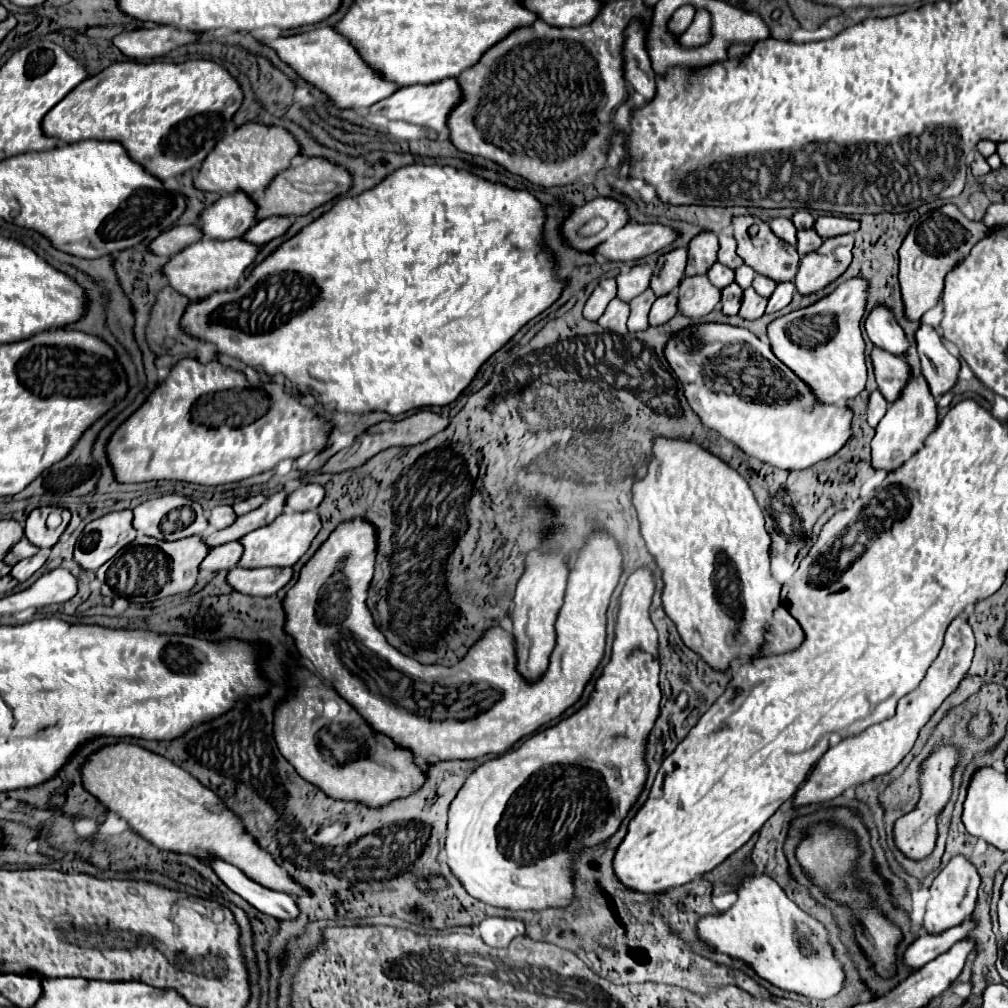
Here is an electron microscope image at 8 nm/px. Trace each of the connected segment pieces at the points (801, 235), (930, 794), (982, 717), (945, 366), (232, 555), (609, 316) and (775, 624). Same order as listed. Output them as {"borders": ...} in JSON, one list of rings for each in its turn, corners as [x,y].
{"borders":[[[[799,230],[797,232],[797,238],[799,238],[799,246],[797,246],[797,252],[803,256],[803,254],[809,254],[813,250],[817,250],[821,246],[821,236],[815,232],[815,230]]],[[[943,746],[943,748],[935,750],[923,762],[923,768],[921,768],[921,778],[919,778],[919,782],[921,782],[921,800],[919,800],[917,808],[895,822],[893,842],[911,860],[923,860],[935,848],[937,814],[945,806],[945,802],[949,800],[949,796],[951,796],[951,774],[953,774],[953,768],[955,768],[957,760],[959,760],[959,754],[951,746]]],[[[977,712],[969,724],[969,730],[975,734],[975,736],[987,736],[991,732],[989,728],[991,724],[991,716],[987,712]]],[[[921,324],[915,340],[921,358],[921,372],[931,388],[931,394],[939,398],[941,394],[949,392],[957,382],[959,360],[943,346],[941,336],[933,326]]],[[[227,542],[227,544],[221,544],[217,548],[211,548],[199,568],[209,570],[209,572],[231,570],[237,566],[241,554],[243,554],[243,546],[239,542]]],[[[615,298],[615,300],[611,300],[611,304],[603,312],[603,316],[597,320],[597,324],[611,332],[623,334],[623,332],[627,332],[627,318],[629,318],[629,304]]],[[[777,606],[773,612],[773,622],[769,624],[769,638],[759,648],[757,656],[783,654],[787,650],[797,648],[801,642],[803,642],[801,626],[783,606]]]]}

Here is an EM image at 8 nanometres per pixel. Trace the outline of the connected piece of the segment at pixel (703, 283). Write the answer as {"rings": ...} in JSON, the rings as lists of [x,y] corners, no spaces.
{"rings":[[[705,274],[685,276],[679,284],[679,312],[689,318],[701,318],[709,314],[721,298],[721,290],[715,288]]]}

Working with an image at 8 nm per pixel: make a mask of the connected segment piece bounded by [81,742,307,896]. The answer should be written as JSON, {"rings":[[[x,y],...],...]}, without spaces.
{"rings":[[[107,744],[87,756],[81,766],[81,782],[89,794],[93,794],[107,810],[113,810],[127,820],[127,824],[153,846],[169,852],[191,854],[195,858],[217,856],[241,868],[251,880],[257,880],[271,890],[307,896],[307,890],[293,882],[287,872],[279,868],[255,840],[251,840],[243,830],[241,820],[229,812],[223,800],[183,768],[171,764],[171,760],[137,744]]]}

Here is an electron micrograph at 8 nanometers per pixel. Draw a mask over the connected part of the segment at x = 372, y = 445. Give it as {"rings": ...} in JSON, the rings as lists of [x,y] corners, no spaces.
{"rings":[[[421,410],[417,414],[411,414],[407,416],[405,420],[399,420],[399,422],[379,422],[375,426],[371,426],[369,430],[365,430],[361,436],[357,436],[357,440],[339,450],[337,454],[333,454],[327,464],[321,468],[321,472],[343,472],[343,470],[349,470],[349,468],[357,468],[361,464],[365,464],[371,456],[375,456],[377,452],[385,450],[385,448],[391,448],[391,446],[411,446],[411,444],[419,444],[419,442],[425,442],[427,438],[431,438],[433,434],[437,434],[441,428],[439,426],[447,426],[449,424],[449,418],[445,416],[439,416],[431,410]]]}

